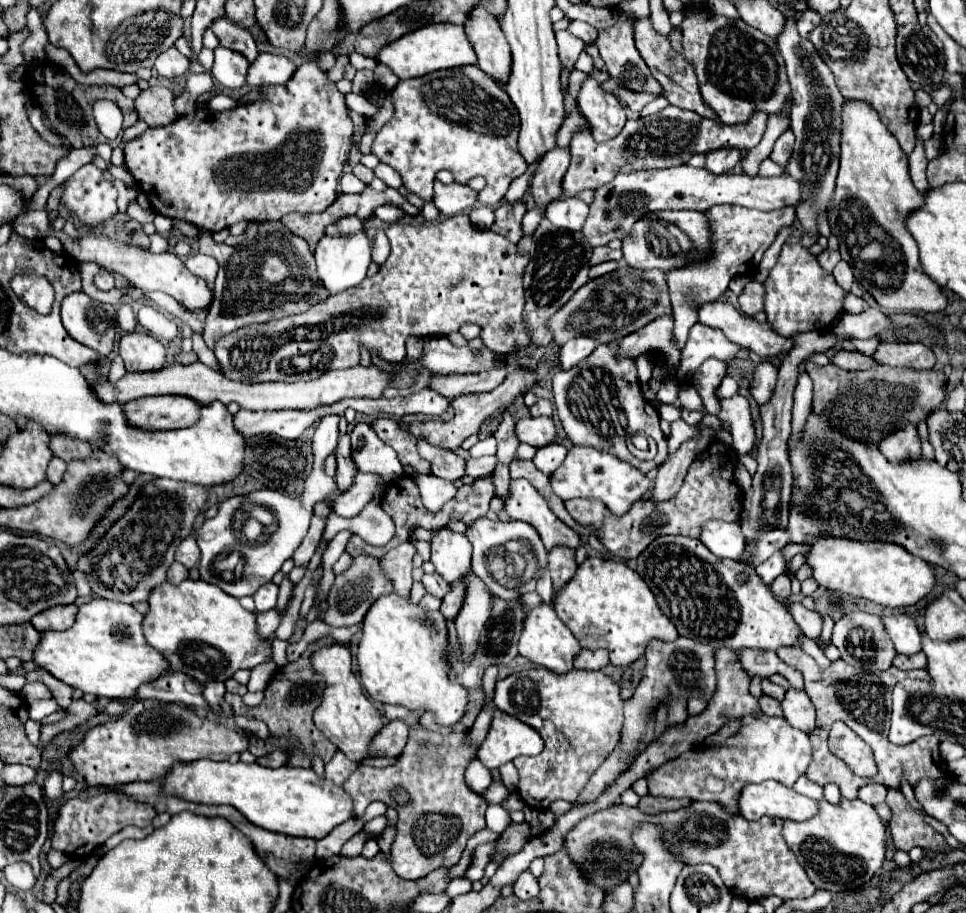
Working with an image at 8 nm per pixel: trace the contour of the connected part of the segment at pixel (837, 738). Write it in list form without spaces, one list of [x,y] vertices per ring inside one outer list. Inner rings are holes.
[[[835,722],[829,732],[829,748],[845,760],[857,776],[875,776],[877,766],[871,748],[843,722]]]

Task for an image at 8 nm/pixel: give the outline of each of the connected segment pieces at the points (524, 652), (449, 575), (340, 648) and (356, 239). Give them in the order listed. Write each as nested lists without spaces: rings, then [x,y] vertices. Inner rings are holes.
[[[539,604],[535,608],[531,608],[525,614],[525,622],[523,622],[523,630],[521,630],[521,638],[519,638],[519,654],[527,660],[531,660],[533,664],[545,666],[553,672],[567,672],[573,668],[573,658],[575,654],[581,650],[579,642],[575,640],[575,636],[571,634],[571,630],[559,620],[559,616],[555,614],[553,606],[549,604]]]
[[[441,528],[431,538],[431,562],[447,582],[459,582],[471,566],[471,546],[467,536]]]
[[[343,644],[319,646],[311,654],[311,666],[313,672],[319,674],[325,682],[321,704],[313,712],[313,722],[341,752],[345,752],[347,758],[359,762],[367,756],[367,746],[371,738],[381,730],[383,722],[379,710],[371,704],[367,694],[363,694],[363,688],[351,670],[351,652]]]
[[[365,230],[353,236],[339,236],[339,238],[323,236],[315,250],[315,262],[317,262],[317,276],[321,278],[325,290],[329,294],[345,292],[357,286],[367,276],[367,268],[371,264],[371,240],[365,236]]]

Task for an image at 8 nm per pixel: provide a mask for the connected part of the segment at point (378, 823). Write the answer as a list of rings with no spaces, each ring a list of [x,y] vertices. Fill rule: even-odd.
[[[383,815],[367,822],[363,828],[363,831],[366,833],[382,833],[385,826],[387,826],[387,819]]]

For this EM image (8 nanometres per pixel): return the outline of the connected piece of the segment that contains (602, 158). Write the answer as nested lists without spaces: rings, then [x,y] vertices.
[[[667,106],[653,116],[641,116],[637,120],[627,120],[625,128],[619,136],[609,142],[597,144],[591,132],[579,130],[571,140],[571,164],[563,178],[563,194],[561,198],[571,198],[585,188],[599,188],[611,182],[617,174],[629,174],[635,170],[651,170],[651,168],[673,168],[687,164],[693,154],[711,152],[721,146],[739,148],[743,152],[751,150],[763,138],[767,126],[767,114],[753,114],[753,118],[745,124],[723,124],[697,112],[683,110],[677,106]]]

